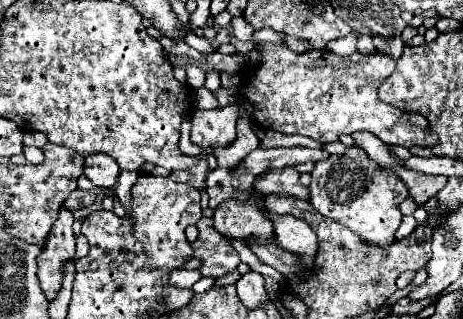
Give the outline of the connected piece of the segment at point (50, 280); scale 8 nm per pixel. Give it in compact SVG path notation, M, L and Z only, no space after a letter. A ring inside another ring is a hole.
M66 208L60 210L56 224L50 230L50 238L42 254L38 254L38 280L40 288L44 290L46 298L52 302L62 288L64 280L64 264L74 260L76 252L76 238L72 232L74 216Z

